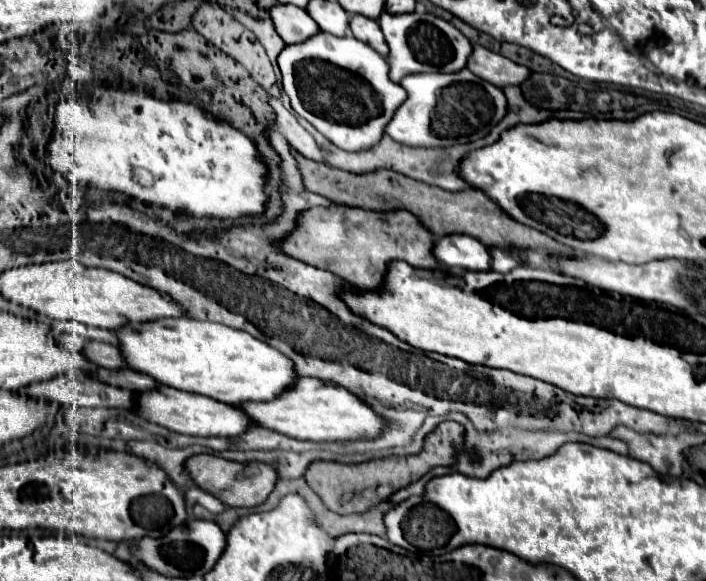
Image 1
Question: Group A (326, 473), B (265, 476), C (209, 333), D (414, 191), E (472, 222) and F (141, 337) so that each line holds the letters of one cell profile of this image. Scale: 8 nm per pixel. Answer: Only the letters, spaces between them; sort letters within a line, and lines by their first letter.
A
B
C F
D E

